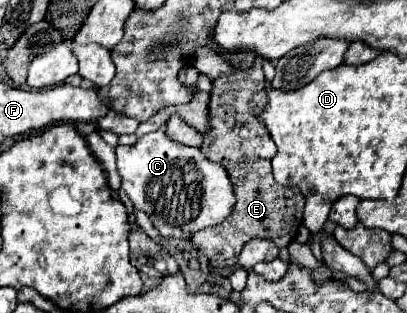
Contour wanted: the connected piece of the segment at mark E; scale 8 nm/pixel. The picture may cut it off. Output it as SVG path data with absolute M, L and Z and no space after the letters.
M257 56L252 69L236 69L232 75L224 75L212 81L210 131L204 135L202 153L210 161L222 163L226 167L234 185L236 207L226 221L214 227L206 227L192 237L194 247L202 251L210 261L228 261L240 255L242 247L254 237L270 239L278 247L286 247L296 239L302 225L306 199L298 187L282 187L274 181L270 161L276 155L276 145L270 139L264 123L258 119L262 101L268 99L268 83L262 66L265 60Z

